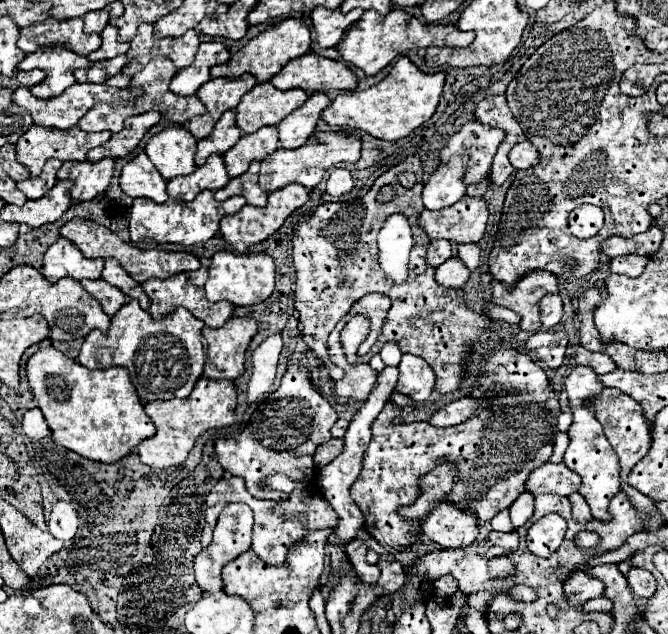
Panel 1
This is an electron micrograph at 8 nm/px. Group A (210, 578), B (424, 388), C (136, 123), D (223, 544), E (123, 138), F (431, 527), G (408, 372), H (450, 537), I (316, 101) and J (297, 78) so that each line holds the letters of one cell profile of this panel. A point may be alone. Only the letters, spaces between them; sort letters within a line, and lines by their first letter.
A D
B G
C E
F H
I
J

